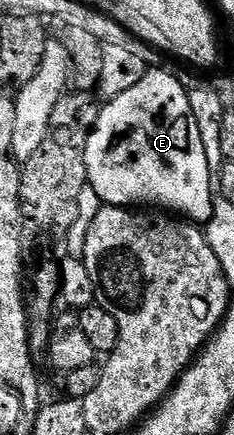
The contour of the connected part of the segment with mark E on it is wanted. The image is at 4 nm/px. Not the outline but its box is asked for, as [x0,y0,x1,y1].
[85,66,215,222]

